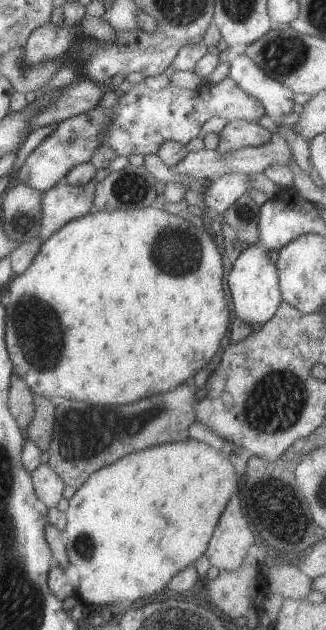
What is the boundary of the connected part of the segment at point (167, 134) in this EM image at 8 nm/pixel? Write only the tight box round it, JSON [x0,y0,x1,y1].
[98,76,265,157]

